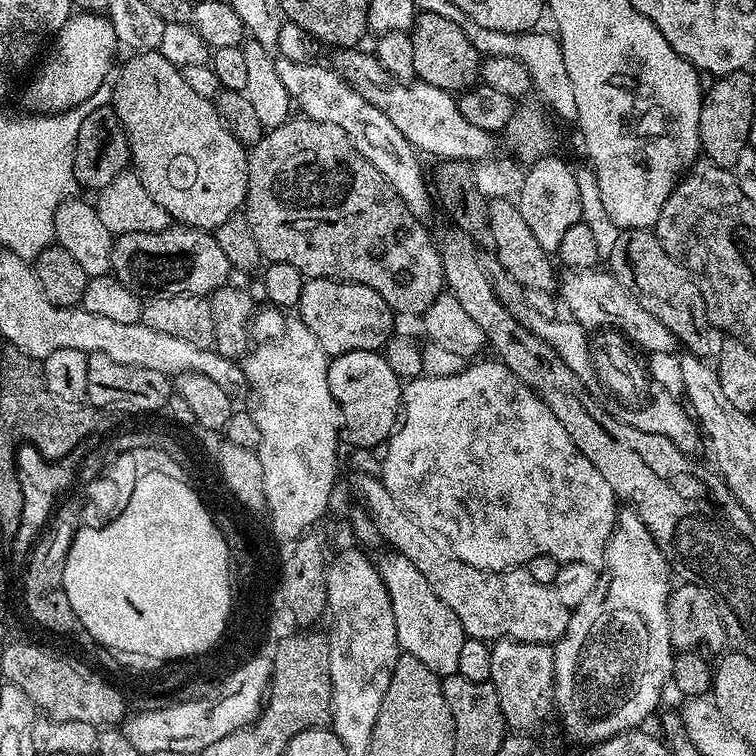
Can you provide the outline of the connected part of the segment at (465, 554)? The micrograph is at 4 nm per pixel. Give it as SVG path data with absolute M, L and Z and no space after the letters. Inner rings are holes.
M495 358L483 360L469 363L462 371L458 374L452 374L450 378L434 378L421 374L409 379L403 385L402 419L397 423L396 431L388 437L386 447L383 449L385 452L382 479L386 490L390 490L390 494L395 494L398 492L398 484L404 484L404 500L400 505L415 520L419 520L425 528L442 534L442 538L446 538L446 542L450 542L450 546L456 551L458 558L462 558L478 570L495 572L519 568L527 566L530 558L538 558L539 556L549 556L565 564L586 562L587 564L599 565L604 559L604 548L607 547L608 540L616 528L618 515L616 491L612 489L610 482L606 482L606 478L602 478L602 474L598 474L598 466L594 466L594 462L590 462L590 458L586 458L586 454L582 454L582 450L578 450L578 446L574 446L574 442L570 438L570 434L566 434L562 422L558 422L558 418L554 418L554 414L546 406L546 402L542 402L530 386L526 386L499 360ZM420 448L424 448L424 450L428 448L428 456L440 460L440 462L436 462L436 472L442 472L442 476L438 476L442 480L442 487L437 488L439 494L436 494L436 498L432 498L433 490L430 490L430 498L428 498L428 478L432 478L432 476L424 474L422 484L420 482L406 482L406 454L420 454ZM448 516L460 516L458 526L448 526Z

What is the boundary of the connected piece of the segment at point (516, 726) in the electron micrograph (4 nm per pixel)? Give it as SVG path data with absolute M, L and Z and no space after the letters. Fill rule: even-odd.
M498 640L491 645L487 679L496 687L505 725L520 734L532 731L554 712L552 687L556 685L555 651L547 644L531 644L521 640Z

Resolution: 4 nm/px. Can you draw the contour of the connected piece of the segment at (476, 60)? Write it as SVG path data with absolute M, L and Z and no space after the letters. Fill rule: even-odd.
M421 11L410 29L414 46L414 70L416 80L438 86L438 90L446 90L453 94L467 92L476 87L480 80L482 55L470 44L462 27L442 18L439 14Z

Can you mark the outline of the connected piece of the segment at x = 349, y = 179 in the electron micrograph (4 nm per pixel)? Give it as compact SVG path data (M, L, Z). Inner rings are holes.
M290 118L282 126L269 128L265 131L264 136L257 144L251 145L248 152L248 198L244 201L242 209L243 215L248 217L248 225L254 234L254 242L258 242L258 250L265 261L277 264L278 262L287 262L288 265L294 266L306 278L313 280L348 280L352 284L361 284L370 286L370 290L378 290L382 298L390 307L393 313L404 316L419 317L435 300L445 291L444 271L442 270L442 258L437 241L432 241L432 236L427 232L425 221L419 220L398 198L394 186L386 182L386 178L346 138L346 134L338 126L330 122L318 122L307 118Z

